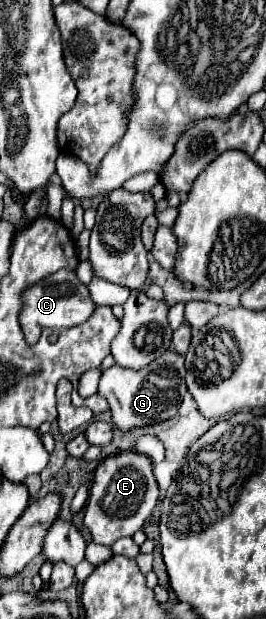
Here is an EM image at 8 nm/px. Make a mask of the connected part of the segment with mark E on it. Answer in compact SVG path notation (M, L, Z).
M121 451L113 457L107 457L93 473L93 483L89 489L89 501L83 507L83 525L93 537L93 543L111 547L121 537L133 537L159 499L159 487L153 475L153 465L145 455L131 451Z

